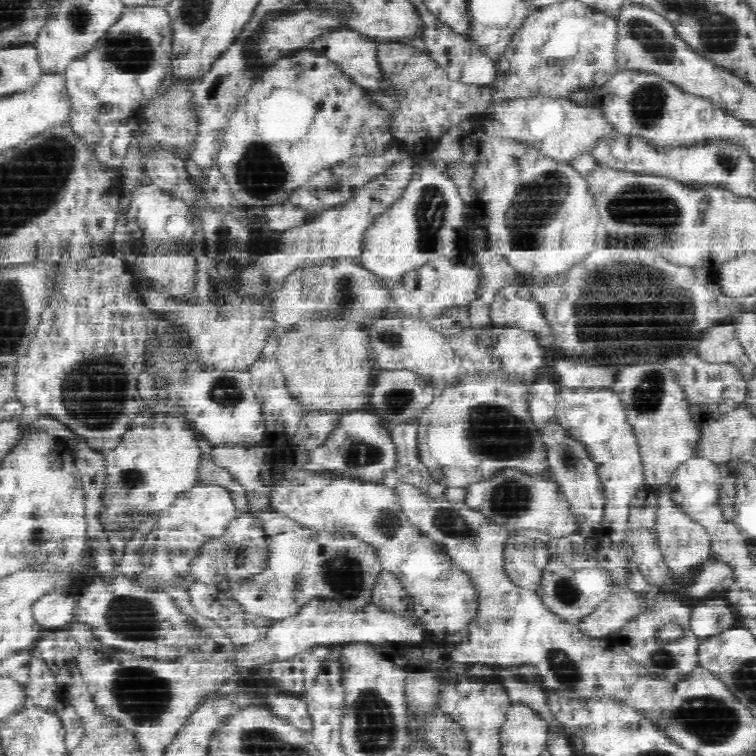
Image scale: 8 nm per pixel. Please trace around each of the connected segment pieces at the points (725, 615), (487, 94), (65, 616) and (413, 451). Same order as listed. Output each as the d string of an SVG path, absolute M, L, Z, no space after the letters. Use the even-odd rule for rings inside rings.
M714 597L718 600L702 600L702 602L694 602L691 614L691 631L696 636L704 638L706 636L717 635L718 633L738 626L736 622L740 621L737 612L728 603L724 597Z
M376 43L375 47L378 69L382 72L382 84L376 88L362 87L362 94L366 96L366 100L370 100L372 106L388 112L388 131L392 133L398 148L415 160L430 156L453 124L476 118L493 102L495 86L492 88L492 83L490 86L480 86L450 80L446 70L428 52L418 47L398 43ZM380 88L382 94L378 94ZM378 96L384 96L384 100L388 102L378 102Z
M54 591L34 603L33 613L43 628L68 628L76 621L77 606L75 591Z
M416 418L394 426L394 440L398 440L397 453L400 460L394 474L398 474L401 480L416 484L431 497L444 497L448 486L434 482L434 478L430 478L429 468L421 462L418 426Z

